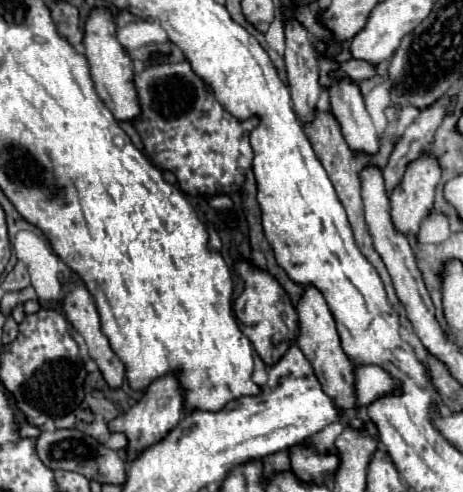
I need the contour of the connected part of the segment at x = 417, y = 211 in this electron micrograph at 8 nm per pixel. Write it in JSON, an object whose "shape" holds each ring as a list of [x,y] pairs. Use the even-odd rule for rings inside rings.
{"shape":[[[423,156],[423,158],[415,160],[413,164],[409,164],[401,186],[391,192],[391,196],[389,196],[391,198],[391,220],[395,222],[395,230],[399,230],[403,236],[417,238],[421,222],[433,212],[435,188],[439,184],[439,178],[441,178],[441,170],[439,170],[437,160],[431,156]]]}

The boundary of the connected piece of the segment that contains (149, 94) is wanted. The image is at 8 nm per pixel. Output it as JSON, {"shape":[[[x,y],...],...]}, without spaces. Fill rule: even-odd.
{"shape":[[[187,60],[183,62],[149,62],[141,72],[135,72],[135,90],[139,96],[141,114],[133,118],[133,126],[143,142],[143,154],[161,170],[169,170],[177,176],[179,188],[185,194],[235,194],[241,190],[245,172],[251,166],[253,150],[249,144],[249,134],[257,128],[259,118],[251,116],[247,120],[237,120],[229,114],[207,84],[193,72]]]}

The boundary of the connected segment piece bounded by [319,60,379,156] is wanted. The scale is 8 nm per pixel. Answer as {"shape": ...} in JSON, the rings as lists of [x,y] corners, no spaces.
{"shape":[[[321,60],[321,74],[319,74],[319,80],[321,84],[329,84],[329,100],[331,100],[331,110],[333,110],[333,116],[337,118],[339,126],[341,126],[341,132],[343,132],[343,138],[345,142],[351,146],[353,154],[377,154],[379,152],[379,136],[375,132],[375,126],[371,122],[371,116],[363,104],[363,96],[357,88],[357,84],[353,84],[351,80],[331,80],[327,74],[331,70],[335,70],[339,64],[335,60]]]}

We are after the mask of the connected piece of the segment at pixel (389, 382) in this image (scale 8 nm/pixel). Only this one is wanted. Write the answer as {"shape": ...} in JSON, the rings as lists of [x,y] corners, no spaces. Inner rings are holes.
{"shape":[[[379,366],[355,368],[355,386],[357,386],[357,398],[359,398],[361,408],[365,408],[367,404],[377,400],[379,396],[389,394],[397,388],[393,378]]]}

